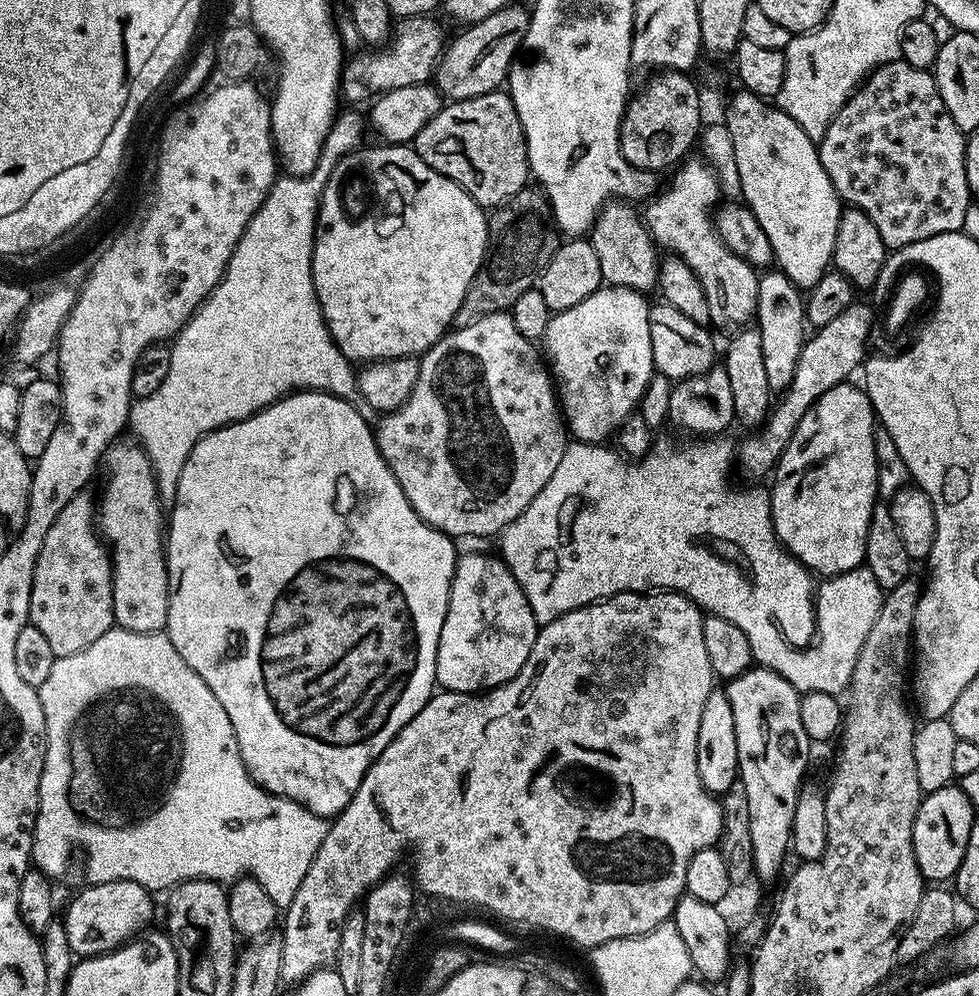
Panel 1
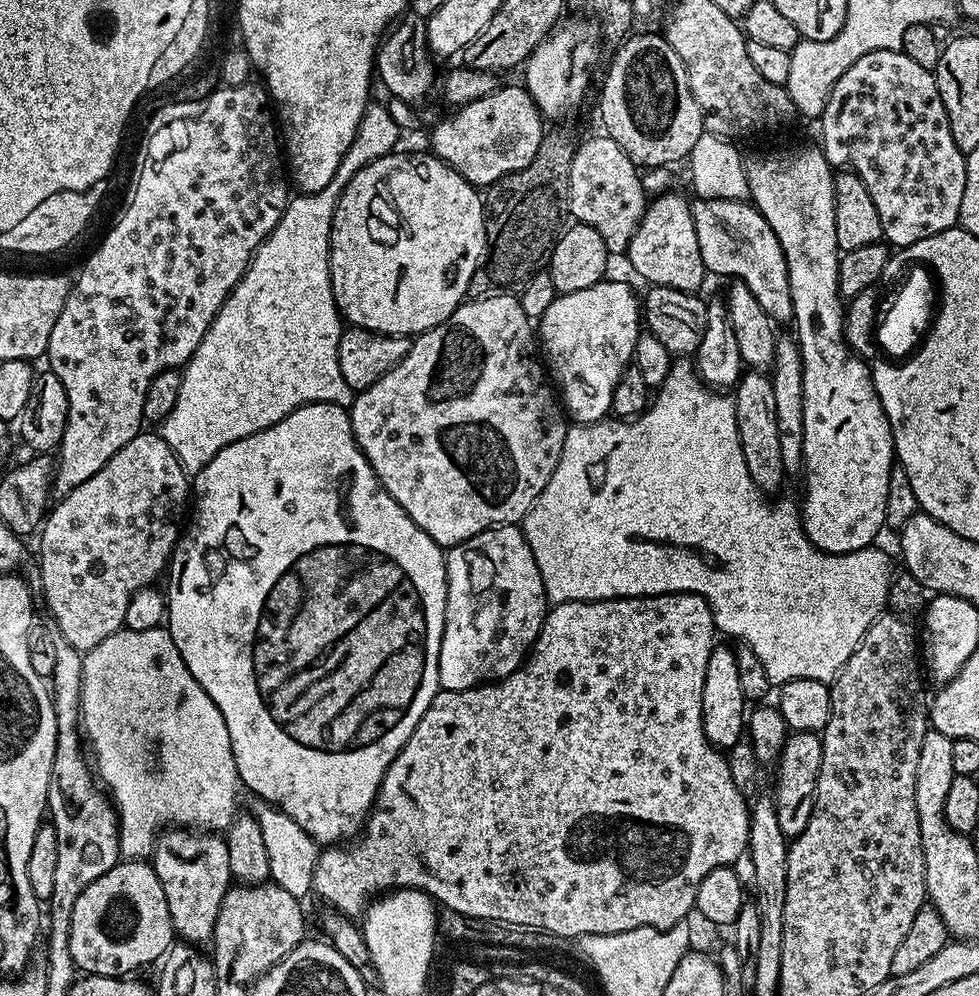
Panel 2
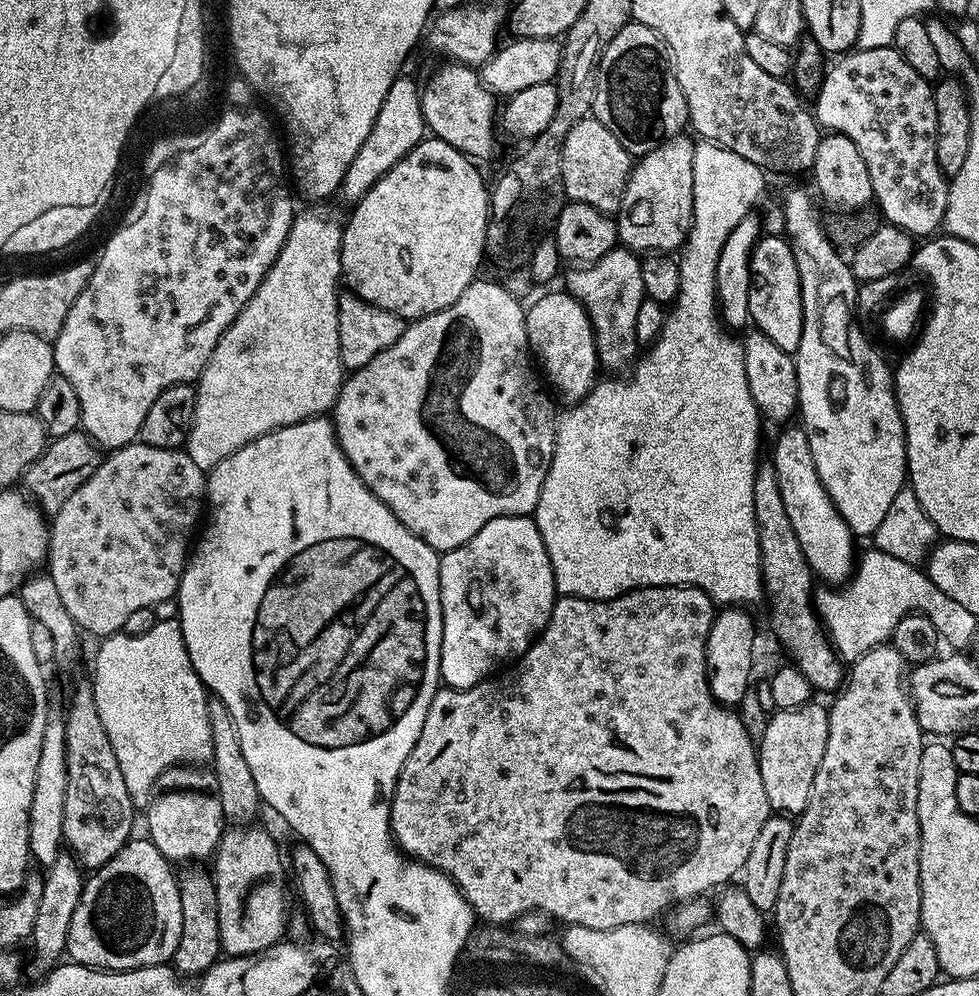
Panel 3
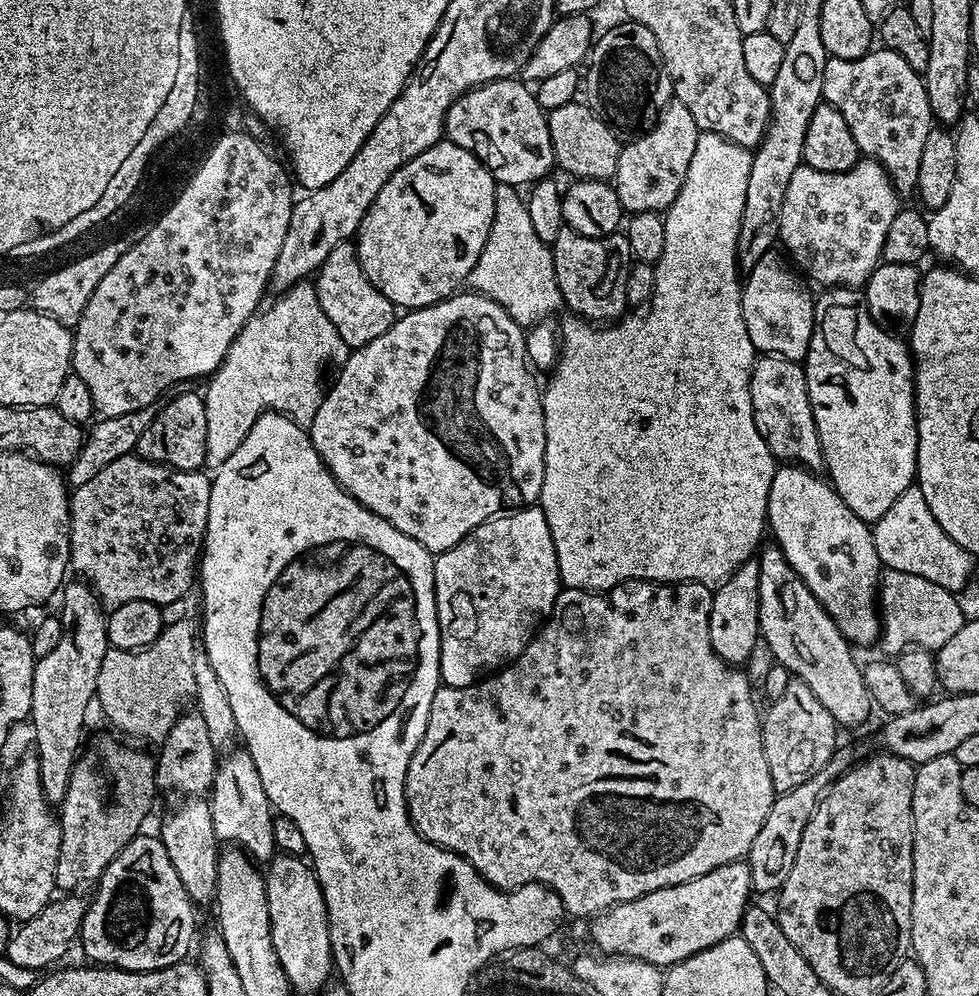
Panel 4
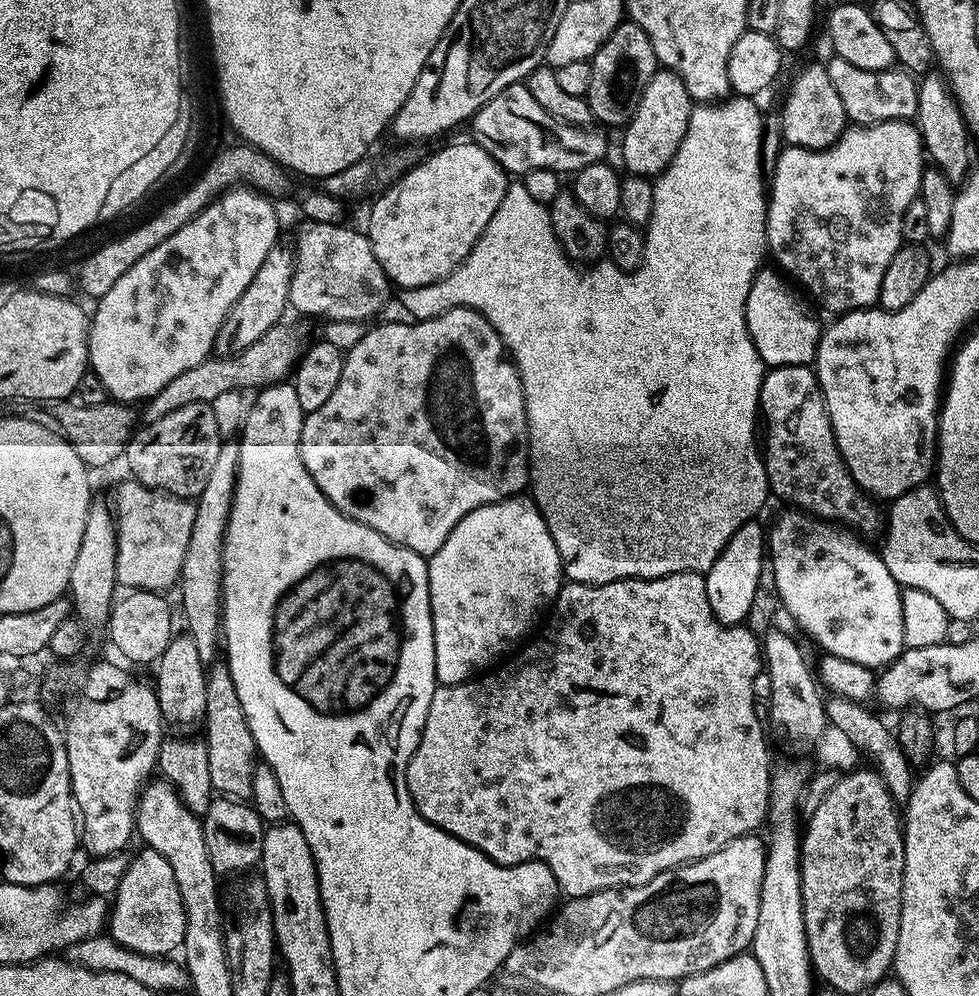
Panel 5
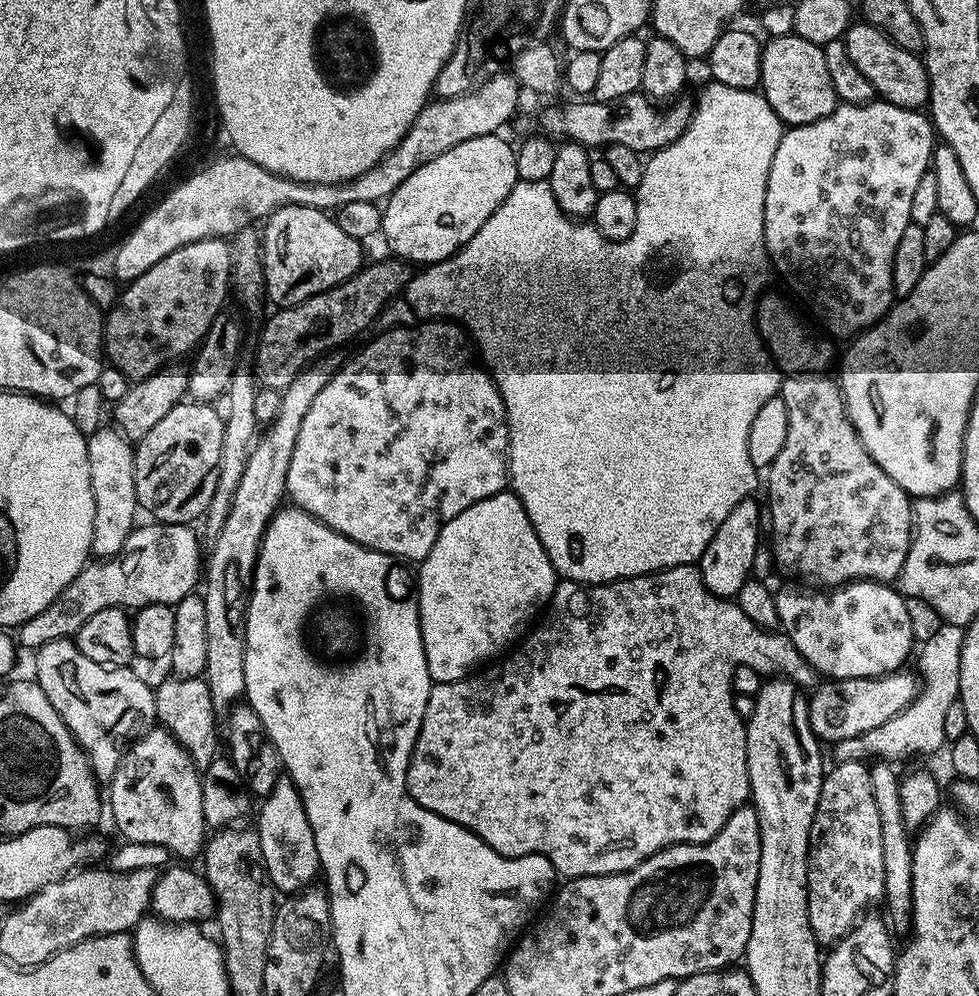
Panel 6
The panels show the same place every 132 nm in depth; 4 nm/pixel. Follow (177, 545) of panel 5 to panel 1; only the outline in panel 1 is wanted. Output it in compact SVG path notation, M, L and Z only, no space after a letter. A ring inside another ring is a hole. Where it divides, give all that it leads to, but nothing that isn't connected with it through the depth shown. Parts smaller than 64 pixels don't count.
M91 491L79 492L58 514L34 566L29 621L50 642L57 656L78 654L114 626L112 558L98 531L98 504Z

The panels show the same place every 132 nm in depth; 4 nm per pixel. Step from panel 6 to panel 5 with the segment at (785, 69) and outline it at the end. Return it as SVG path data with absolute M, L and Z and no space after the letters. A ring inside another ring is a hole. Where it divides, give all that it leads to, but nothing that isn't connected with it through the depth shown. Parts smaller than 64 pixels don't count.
M808 64L792 80L784 105L780 108L779 135L785 145L794 148L828 148L843 135L850 121L842 106L842 98L830 83L827 67L821 64Z

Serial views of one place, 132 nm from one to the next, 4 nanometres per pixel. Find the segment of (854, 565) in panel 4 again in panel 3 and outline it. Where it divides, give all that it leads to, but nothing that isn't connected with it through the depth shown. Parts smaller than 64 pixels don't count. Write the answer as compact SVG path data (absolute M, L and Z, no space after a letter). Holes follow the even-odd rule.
M792 426L781 427L784 429L781 430L770 456L774 474L778 474L778 487L782 493L782 503L786 506L786 515L794 525L794 534L798 534L798 546L802 546L802 554L813 573L819 579L821 576L829 585L843 585L851 577L858 560L857 541L850 526L846 526L842 514L838 514L834 502L826 494L818 478L818 470L814 470L810 438L806 438L803 427L788 427Z

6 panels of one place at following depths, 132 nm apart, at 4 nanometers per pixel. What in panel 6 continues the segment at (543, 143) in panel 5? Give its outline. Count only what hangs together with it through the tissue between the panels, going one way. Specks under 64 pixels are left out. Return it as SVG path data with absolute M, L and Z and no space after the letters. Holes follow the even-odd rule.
M643 91L611 100L609 104L595 98L584 98L565 108L546 109L540 116L540 124L549 137L564 136L560 138L573 144L583 144L589 150L603 150L611 144L626 147L641 144L644 152L651 154L657 148L665 148L674 143L687 130L692 120L694 104L691 99L684 99L677 99L667 106L657 106Z

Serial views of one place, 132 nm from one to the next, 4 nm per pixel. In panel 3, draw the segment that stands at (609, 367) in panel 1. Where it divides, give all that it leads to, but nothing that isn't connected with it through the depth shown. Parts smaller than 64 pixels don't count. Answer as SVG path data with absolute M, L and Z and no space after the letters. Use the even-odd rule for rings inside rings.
M566 290L548 292L532 305L527 305L524 325L531 355L550 388L552 383L551 391L557 397L560 395L568 406L586 399L598 383L598 361L596 335L592 332L592 323L584 307Z

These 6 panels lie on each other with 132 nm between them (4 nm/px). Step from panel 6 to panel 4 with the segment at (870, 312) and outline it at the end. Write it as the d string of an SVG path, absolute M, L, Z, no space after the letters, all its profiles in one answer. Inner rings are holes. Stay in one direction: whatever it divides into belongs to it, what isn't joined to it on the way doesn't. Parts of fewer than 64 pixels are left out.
M861 158L856 165L845 172L823 172L807 166L794 170L790 186L786 186L786 198L782 202L779 243L783 251L797 264L805 277L809 276L816 284L824 284L825 289L863 289L877 264L882 260L882 246L886 242L886 230L894 222L894 214L902 207L901 197L888 177L888 171L877 160Z

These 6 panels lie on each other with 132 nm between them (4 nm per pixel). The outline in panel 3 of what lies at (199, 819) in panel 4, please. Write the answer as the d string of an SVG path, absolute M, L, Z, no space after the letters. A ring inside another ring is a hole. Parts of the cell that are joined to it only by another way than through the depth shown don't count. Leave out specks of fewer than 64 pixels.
M188 866L178 876L180 901L182 902L182 938L174 950L170 964L181 976L195 978L201 972L221 959L220 931L218 930L218 894L211 875L203 872L203 867Z

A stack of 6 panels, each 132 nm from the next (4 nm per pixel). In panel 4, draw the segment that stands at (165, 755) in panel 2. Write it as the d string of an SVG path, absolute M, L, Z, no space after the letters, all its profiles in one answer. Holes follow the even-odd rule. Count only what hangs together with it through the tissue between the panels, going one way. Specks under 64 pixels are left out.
M176 620L169 623L158 634L158 638L149 648L140 652L123 652L109 647L106 658L102 658L102 670L98 670L96 700L104 716L121 732L119 735L133 736L136 740L156 740L162 742L168 737L170 726L182 714L184 699L196 691L194 686L194 654L198 651L198 630L190 620Z

